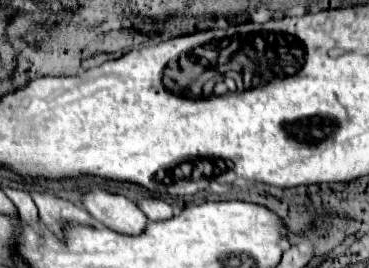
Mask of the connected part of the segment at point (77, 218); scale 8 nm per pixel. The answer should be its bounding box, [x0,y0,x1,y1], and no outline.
[31,192,95,234]

